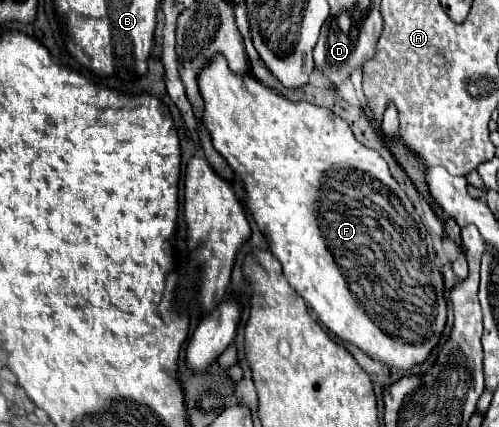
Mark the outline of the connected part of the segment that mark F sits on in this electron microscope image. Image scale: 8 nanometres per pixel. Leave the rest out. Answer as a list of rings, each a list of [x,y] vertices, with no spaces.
[[[217,53],[213,57],[213,61],[209,61],[209,65],[205,65],[197,73],[197,83],[199,83],[199,91],[201,91],[201,99],[203,99],[201,123],[209,131],[211,143],[217,149],[217,153],[221,157],[225,157],[225,161],[231,165],[235,175],[243,181],[245,205],[251,211],[259,231],[263,233],[271,253],[279,259],[279,263],[283,267],[283,275],[287,277],[287,281],[295,289],[295,293],[305,299],[305,303],[313,309],[313,313],[319,317],[319,321],[329,331],[333,331],[339,339],[357,345],[369,357],[379,359],[385,365],[397,367],[397,369],[409,369],[411,365],[423,363],[427,359],[429,351],[439,343],[439,337],[441,337],[441,331],[443,331],[445,319],[447,319],[447,305],[445,305],[445,297],[443,297],[443,277],[441,277],[441,269],[439,269],[439,263],[435,257],[431,237],[429,237],[427,229],[423,227],[419,215],[415,213],[413,203],[407,199],[407,195],[401,191],[399,183],[389,173],[385,159],[377,151],[361,145],[353,137],[351,127],[341,117],[331,113],[329,109],[317,107],[307,101],[297,101],[297,103],[289,101],[287,97],[283,97],[283,95],[275,93],[273,89],[269,89],[267,85],[263,85],[253,75],[231,71],[221,53]]]

